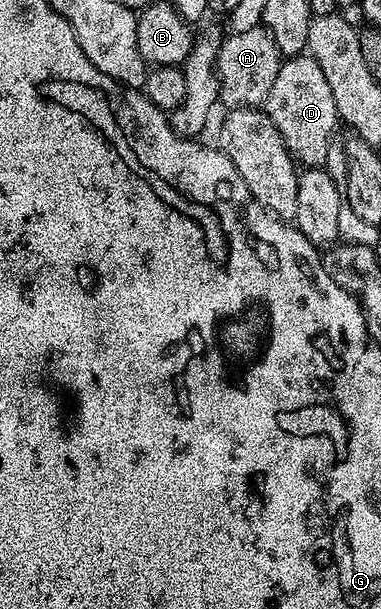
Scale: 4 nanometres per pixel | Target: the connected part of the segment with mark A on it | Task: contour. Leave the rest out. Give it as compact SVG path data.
M261 25L250 28L246 31L229 34L229 38L224 39L218 48L217 61L215 63L215 71L218 74L219 83L219 100L221 104L227 108L235 107L255 107L261 106L268 95L272 84L276 81L279 69L282 68L284 57L276 49L276 43L272 39L272 35L266 27Z

